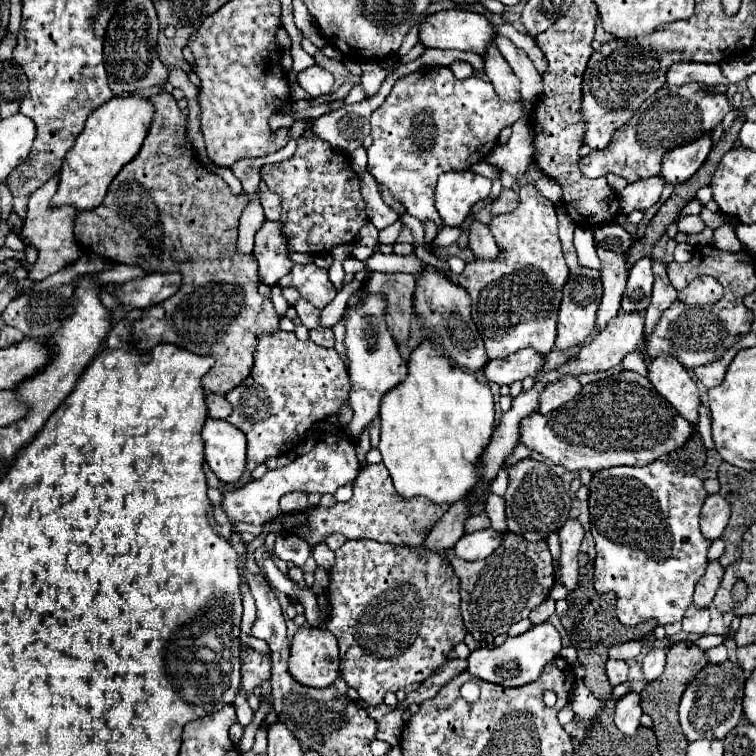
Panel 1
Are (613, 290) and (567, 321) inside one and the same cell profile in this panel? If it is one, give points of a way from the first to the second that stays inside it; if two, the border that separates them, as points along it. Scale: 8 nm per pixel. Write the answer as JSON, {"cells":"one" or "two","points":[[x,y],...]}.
{"cells":"two","points":[[595,333],[596,313],[598,312],[603,295],[603,285],[601,279],[598,276]]}

